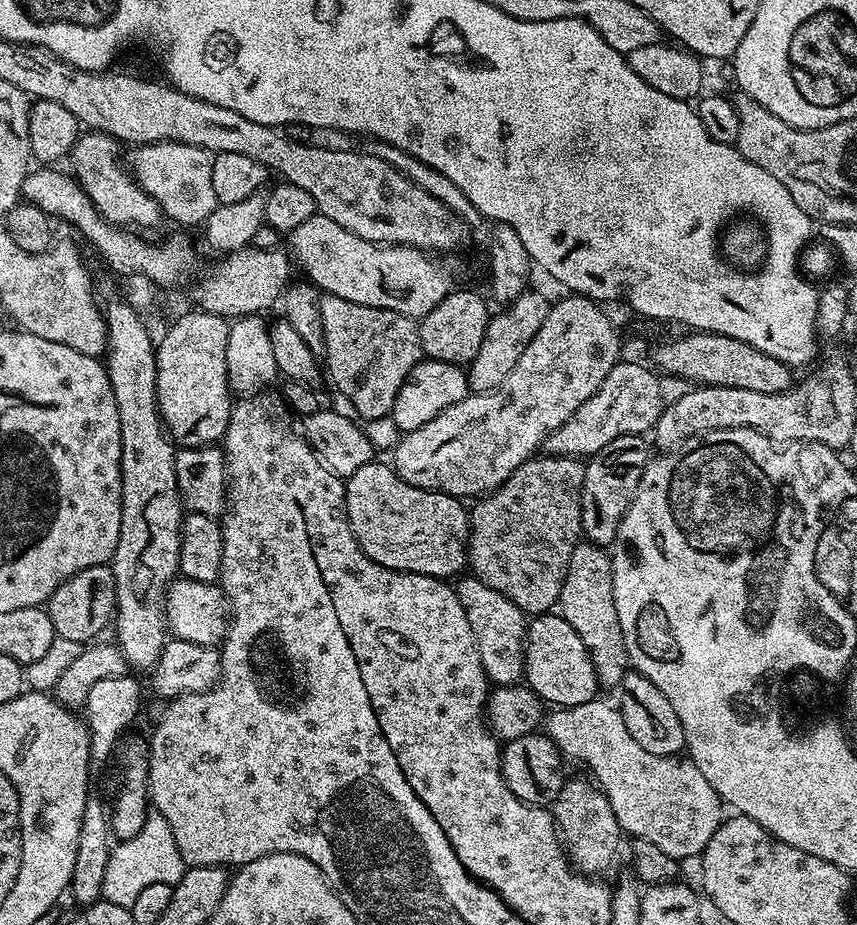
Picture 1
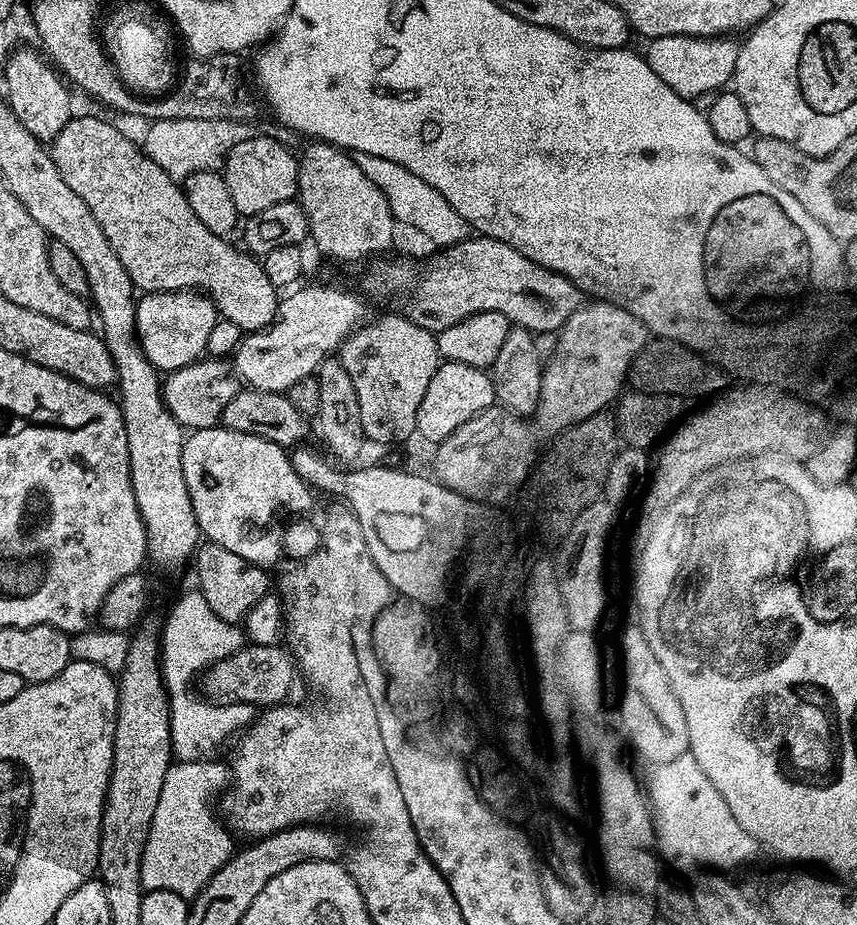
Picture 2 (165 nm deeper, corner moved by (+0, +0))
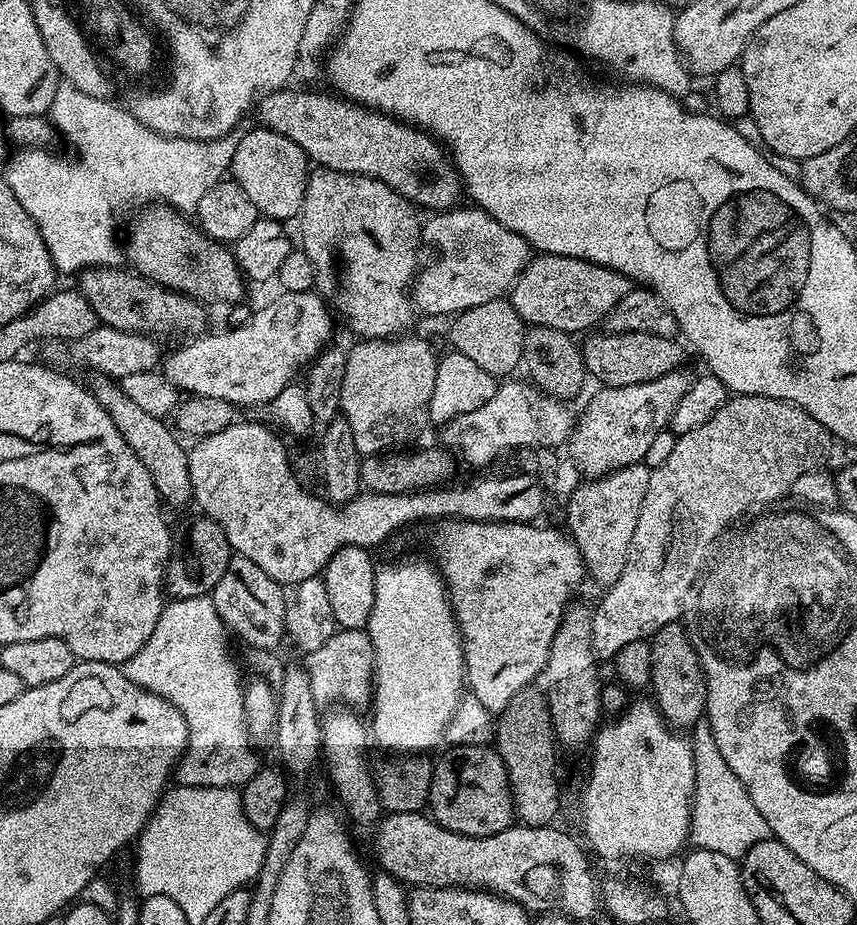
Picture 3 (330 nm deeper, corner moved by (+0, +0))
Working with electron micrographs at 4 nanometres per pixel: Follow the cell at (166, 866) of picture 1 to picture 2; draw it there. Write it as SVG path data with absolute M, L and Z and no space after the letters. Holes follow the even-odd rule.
M207 758L173 762L166 770L162 794L158 794L158 806L154 809L154 818L150 822L141 856L141 889L149 892L170 890L179 896L194 898L234 855L233 833L218 819L213 805L212 808L208 805L208 800L215 801L230 784L227 765L219 764L216 760Z

